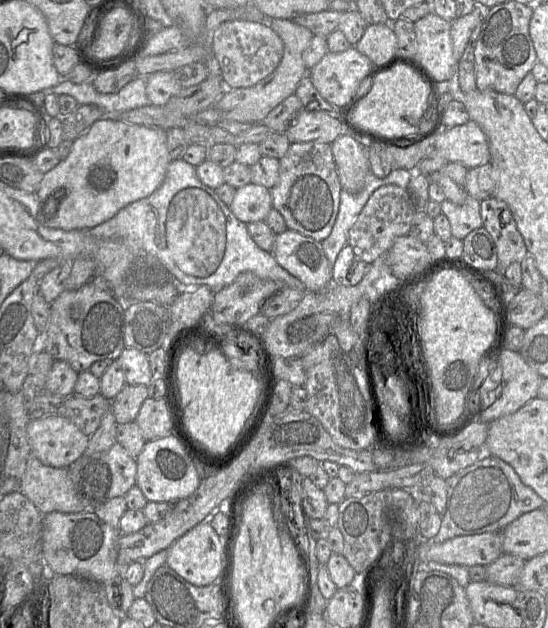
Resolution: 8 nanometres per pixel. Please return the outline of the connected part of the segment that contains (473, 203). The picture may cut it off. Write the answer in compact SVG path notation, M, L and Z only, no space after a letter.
M470 195L460 205L445 199L441 203L441 210L449 220L452 236L461 241L471 231L483 227L480 201Z

